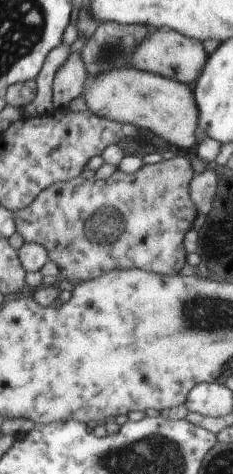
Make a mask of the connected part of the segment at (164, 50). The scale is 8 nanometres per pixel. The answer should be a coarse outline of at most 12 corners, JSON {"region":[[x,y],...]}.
{"region":[[153,29],[139,70],[192,85],[208,56],[200,40]]}

